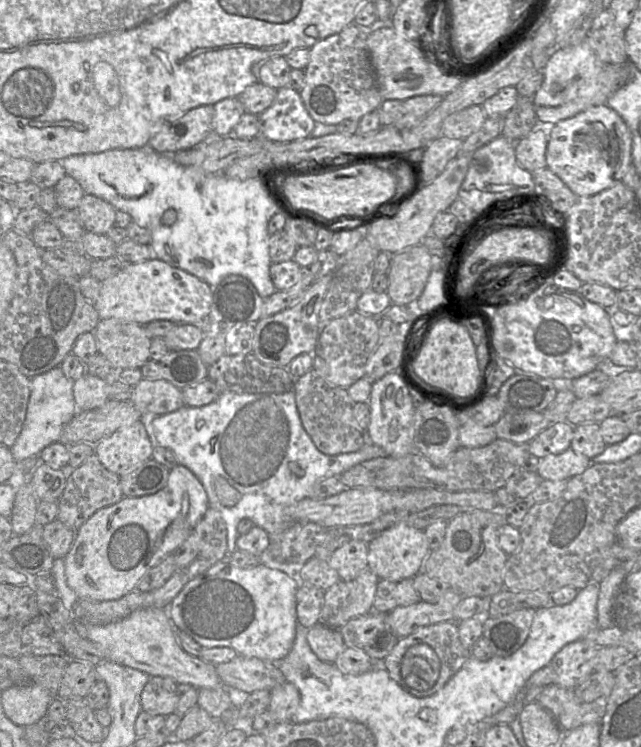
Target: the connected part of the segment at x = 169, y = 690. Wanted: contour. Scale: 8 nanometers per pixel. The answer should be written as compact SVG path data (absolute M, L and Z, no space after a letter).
M151 676L141 692L142 710L161 715L175 711L177 686L170 677Z

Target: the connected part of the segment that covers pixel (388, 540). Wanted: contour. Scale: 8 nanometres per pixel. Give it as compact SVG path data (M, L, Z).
M398 523L368 542L368 569L378 578L400 582L422 573L424 562L431 552L424 530Z

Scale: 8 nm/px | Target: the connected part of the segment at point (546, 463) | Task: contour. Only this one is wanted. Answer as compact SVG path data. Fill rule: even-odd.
M569 448L559 454L550 454L539 460L537 474L542 479L562 480L583 473L592 459Z

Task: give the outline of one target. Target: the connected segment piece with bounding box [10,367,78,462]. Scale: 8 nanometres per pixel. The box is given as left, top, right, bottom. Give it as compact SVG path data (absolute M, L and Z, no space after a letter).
M60 367L31 378L30 397L22 430L10 450L15 461L37 457L47 446L60 442L66 425L78 413L73 396L74 381L68 378Z

